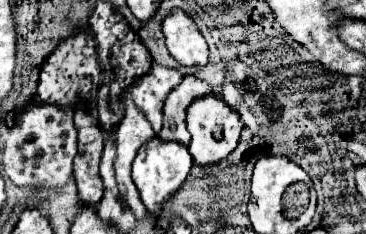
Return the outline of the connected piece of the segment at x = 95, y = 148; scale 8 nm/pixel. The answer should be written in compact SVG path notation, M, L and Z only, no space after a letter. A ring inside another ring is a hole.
M76 106L74 122L78 128L78 154L74 158L76 188L80 192L82 206L92 204L92 208L96 208L102 196L98 164L104 148L104 132L100 130L96 118L80 106Z

